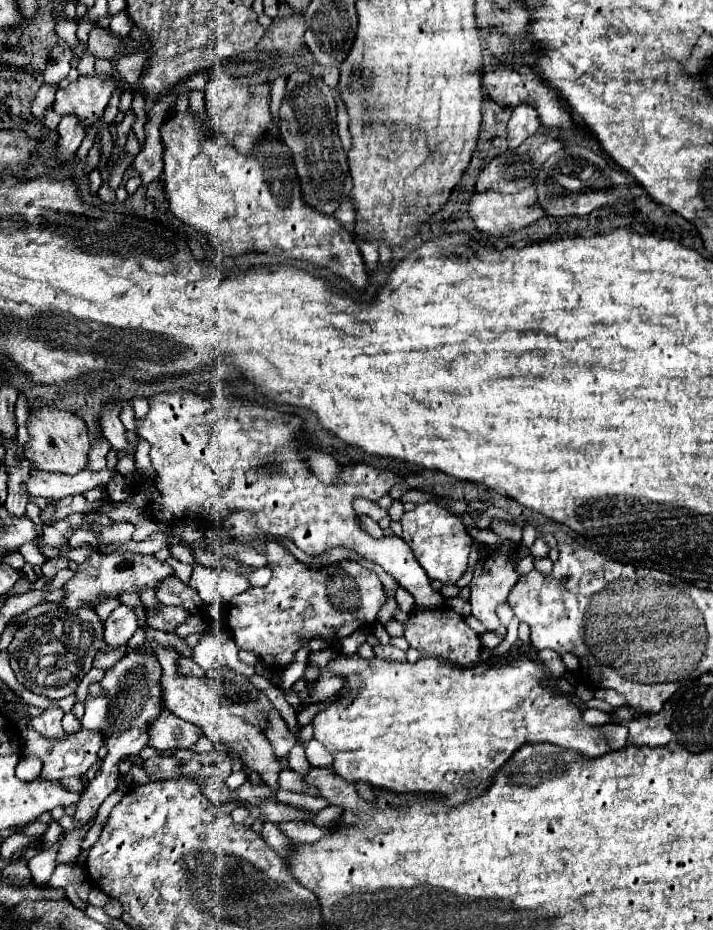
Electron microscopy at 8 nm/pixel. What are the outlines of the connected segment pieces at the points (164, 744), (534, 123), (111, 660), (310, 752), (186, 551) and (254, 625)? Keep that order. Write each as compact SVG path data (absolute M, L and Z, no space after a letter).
M162 710L160 716L148 728L148 746L164 752L168 748L190 748L196 744L202 730L192 724L184 722L178 716L172 716L168 710Z
M518 104L508 122L508 148L518 148L528 136L532 136L540 128L540 118L536 108L530 104Z
M102 648L98 654L96 654L96 660L94 660L94 666L96 668L102 668L102 670L110 670L120 658L124 656L124 652L108 652L108 648Z
M310 740L308 742L306 756L312 762L312 766L318 766L318 768L332 768L332 764L334 764L334 756L318 740Z
M183 545L169 546L169 550L174 558L184 564L195 564L195 558L191 552L191 549Z
M274 540L266 544L254 542L254 548L268 556L268 566L274 574L266 586L250 588L232 598L227 609L227 625L234 634L236 646L256 652L264 658L264 666L284 670L292 664L302 640L320 638L334 644L358 628L376 622L376 614L386 602L384 586L376 572L352 560L326 566L320 572L310 572Z

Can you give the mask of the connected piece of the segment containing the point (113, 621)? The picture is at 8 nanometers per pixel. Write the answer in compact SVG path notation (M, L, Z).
M120 606L104 622L104 642L110 648L120 648L120 646L128 644L128 640L136 632L136 628L138 628L138 622L136 622L134 610L128 606Z

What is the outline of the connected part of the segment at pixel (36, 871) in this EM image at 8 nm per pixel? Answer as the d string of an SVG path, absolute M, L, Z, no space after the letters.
M60 842L52 850L42 850L32 860L28 860L32 884L50 884L50 876L52 876L56 864L58 864L56 862L58 848L60 848Z

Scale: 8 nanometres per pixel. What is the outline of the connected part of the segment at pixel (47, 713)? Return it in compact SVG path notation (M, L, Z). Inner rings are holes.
M46 708L42 710L40 716L30 718L30 726L36 728L36 732L40 732L42 736L48 738L56 738L56 736L64 736L64 728L62 728L62 716L64 712L60 708Z

